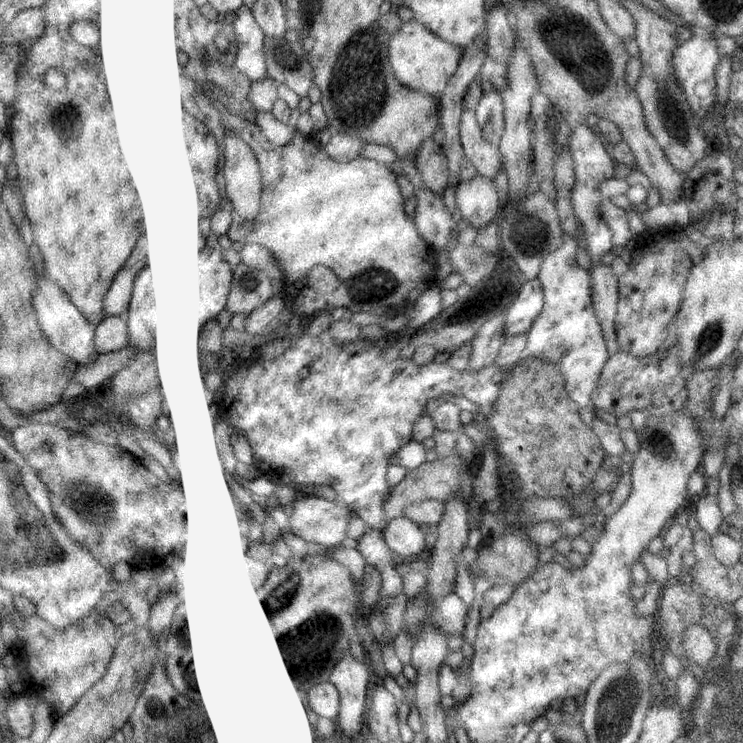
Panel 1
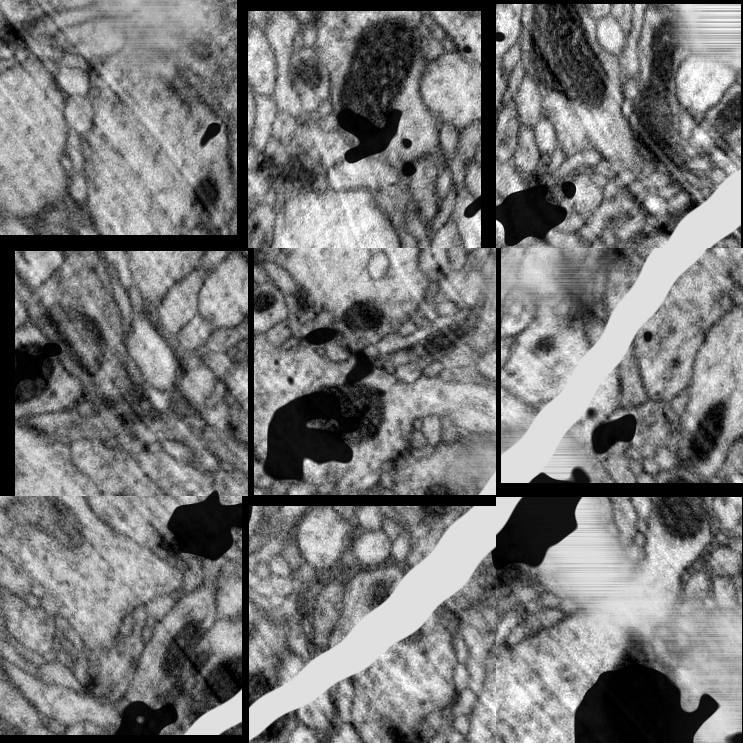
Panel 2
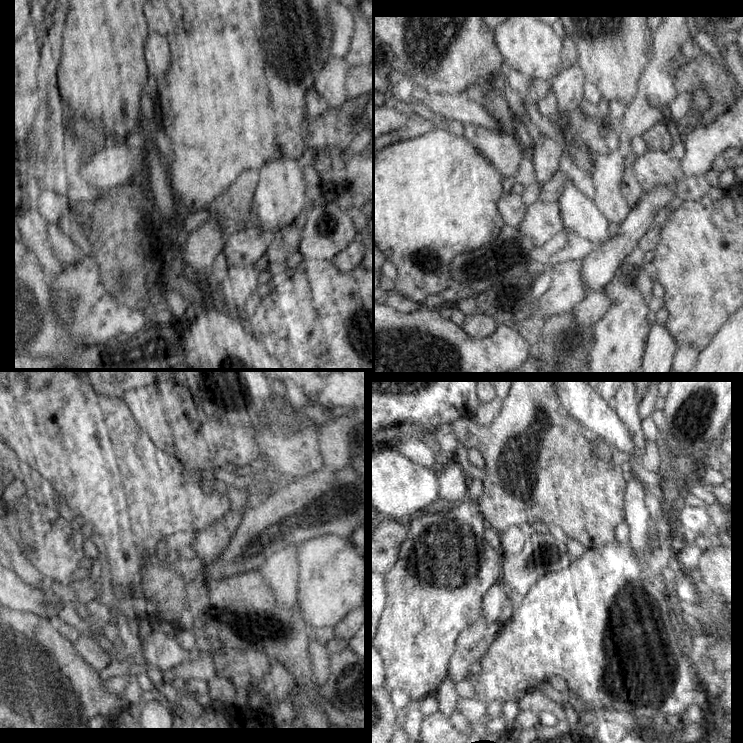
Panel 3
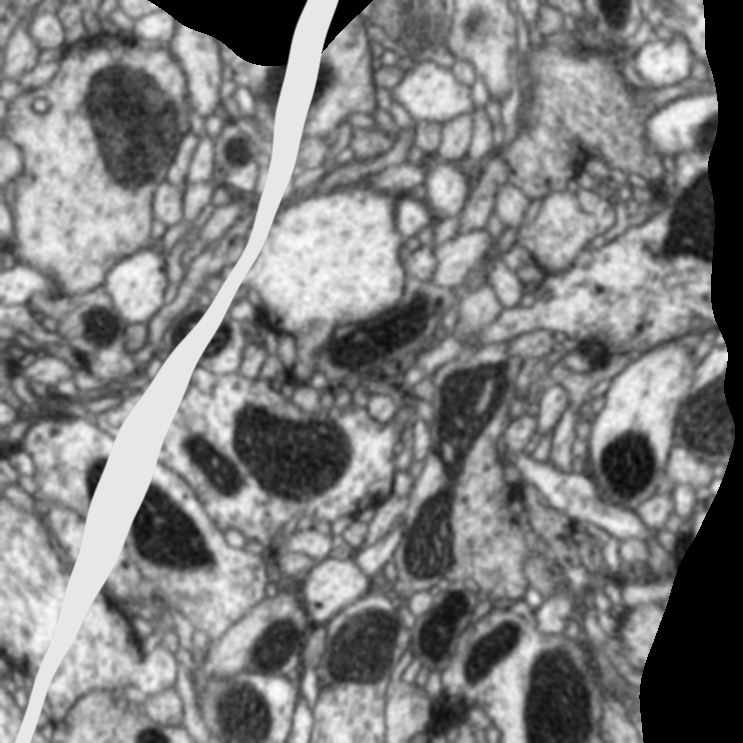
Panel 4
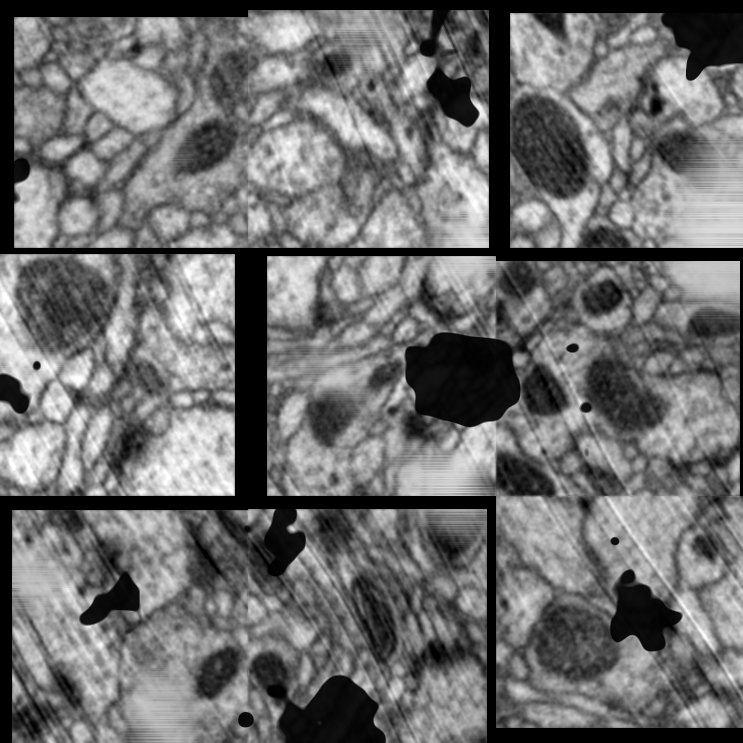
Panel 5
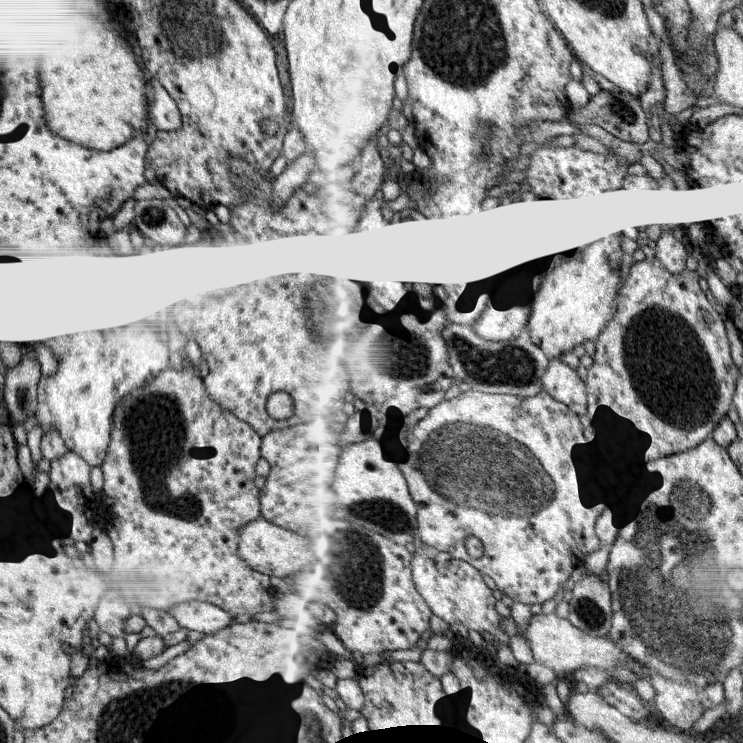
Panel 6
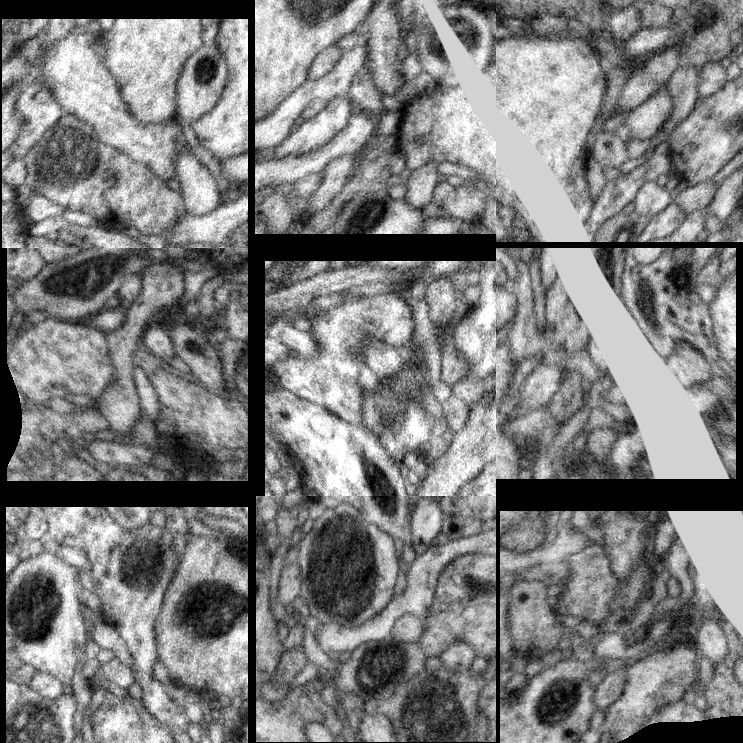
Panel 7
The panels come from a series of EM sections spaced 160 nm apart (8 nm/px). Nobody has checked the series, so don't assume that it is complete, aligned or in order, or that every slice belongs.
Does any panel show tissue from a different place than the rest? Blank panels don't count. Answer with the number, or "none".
6

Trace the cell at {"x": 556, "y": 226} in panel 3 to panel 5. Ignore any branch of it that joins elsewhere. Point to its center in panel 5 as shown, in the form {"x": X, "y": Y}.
{"x": 380, "y": 272}

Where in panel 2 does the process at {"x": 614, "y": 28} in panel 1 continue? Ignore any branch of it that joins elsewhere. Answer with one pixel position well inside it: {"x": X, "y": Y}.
{"x": 609, "y": 34}

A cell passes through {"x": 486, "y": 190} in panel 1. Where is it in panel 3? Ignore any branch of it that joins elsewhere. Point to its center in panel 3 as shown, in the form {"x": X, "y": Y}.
{"x": 546, "y": 154}

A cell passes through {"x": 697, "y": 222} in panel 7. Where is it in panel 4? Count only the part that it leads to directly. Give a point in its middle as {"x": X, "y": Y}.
{"x": 554, "y": 402}

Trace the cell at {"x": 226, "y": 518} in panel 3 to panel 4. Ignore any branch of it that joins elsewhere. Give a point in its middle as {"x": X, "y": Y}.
{"x": 166, "y": 708}

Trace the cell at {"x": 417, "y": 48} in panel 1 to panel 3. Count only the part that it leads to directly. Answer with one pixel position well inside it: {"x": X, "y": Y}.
{"x": 524, "y": 43}

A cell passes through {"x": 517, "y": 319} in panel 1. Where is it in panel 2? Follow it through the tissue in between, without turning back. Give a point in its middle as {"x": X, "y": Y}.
{"x": 517, "y": 314}

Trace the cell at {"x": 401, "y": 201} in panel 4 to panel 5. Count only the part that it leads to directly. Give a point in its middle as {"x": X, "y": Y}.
{"x": 76, "y": 216}

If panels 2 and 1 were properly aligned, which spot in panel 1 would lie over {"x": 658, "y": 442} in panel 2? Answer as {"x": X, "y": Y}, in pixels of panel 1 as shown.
{"x": 633, "y": 390}

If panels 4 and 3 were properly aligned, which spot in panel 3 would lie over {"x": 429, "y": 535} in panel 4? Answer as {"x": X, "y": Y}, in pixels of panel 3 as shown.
{"x": 523, "y": 466}

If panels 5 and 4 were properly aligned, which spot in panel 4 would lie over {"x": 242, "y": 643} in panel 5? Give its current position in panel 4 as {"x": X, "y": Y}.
{"x": 159, "y": 717}

